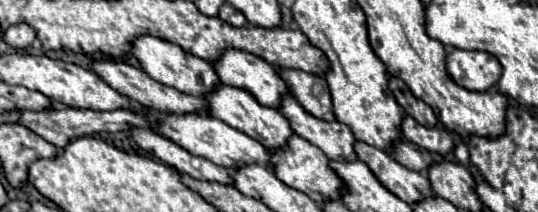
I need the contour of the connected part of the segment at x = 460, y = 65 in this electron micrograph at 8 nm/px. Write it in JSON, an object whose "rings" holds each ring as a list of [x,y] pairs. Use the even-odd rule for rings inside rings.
{"rings":[[[453,49],[447,55],[447,73],[451,79],[469,91],[487,91],[501,77],[501,63],[485,51]]]}

